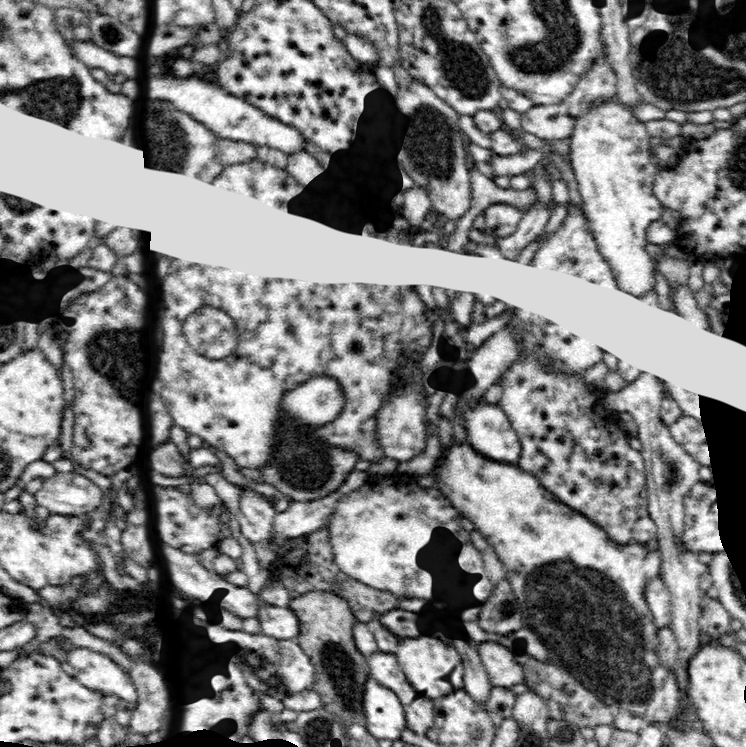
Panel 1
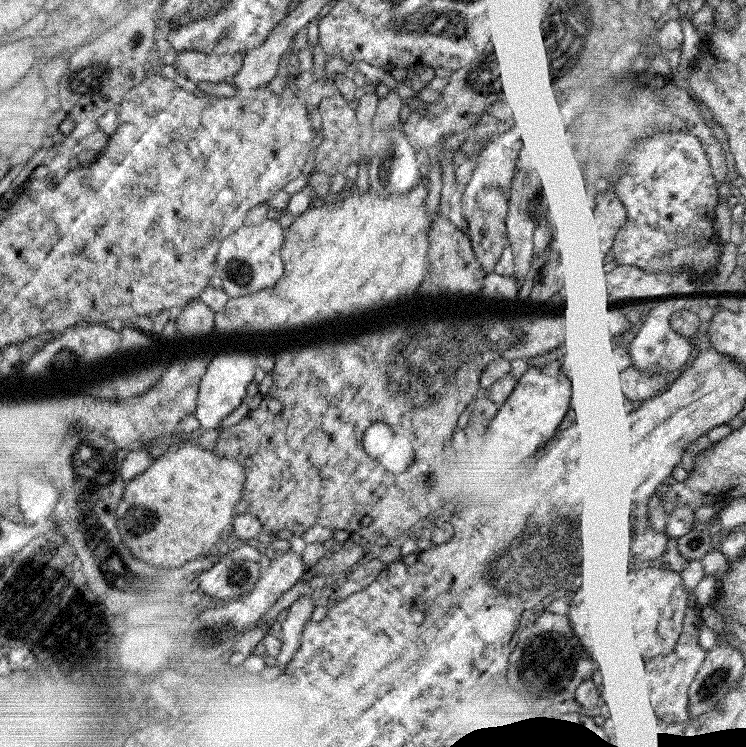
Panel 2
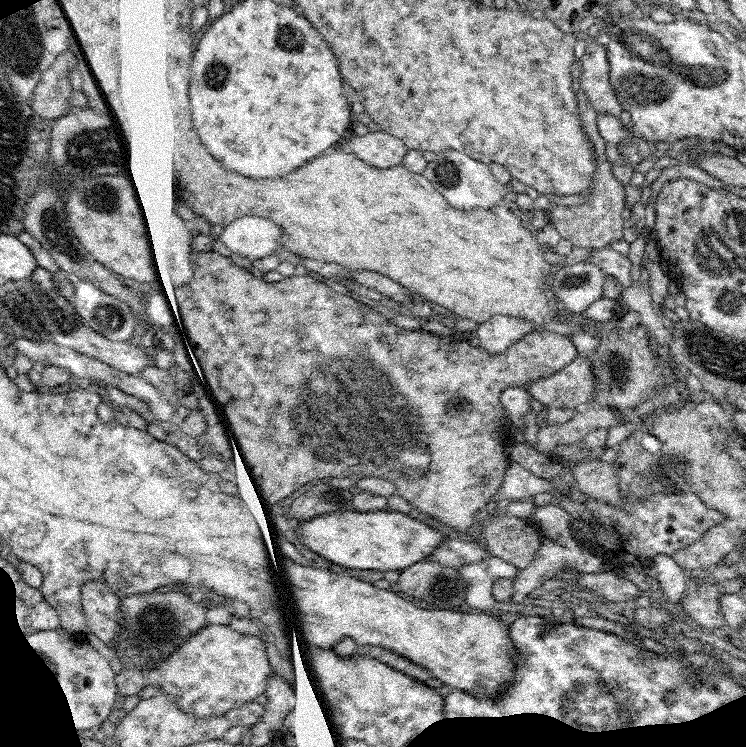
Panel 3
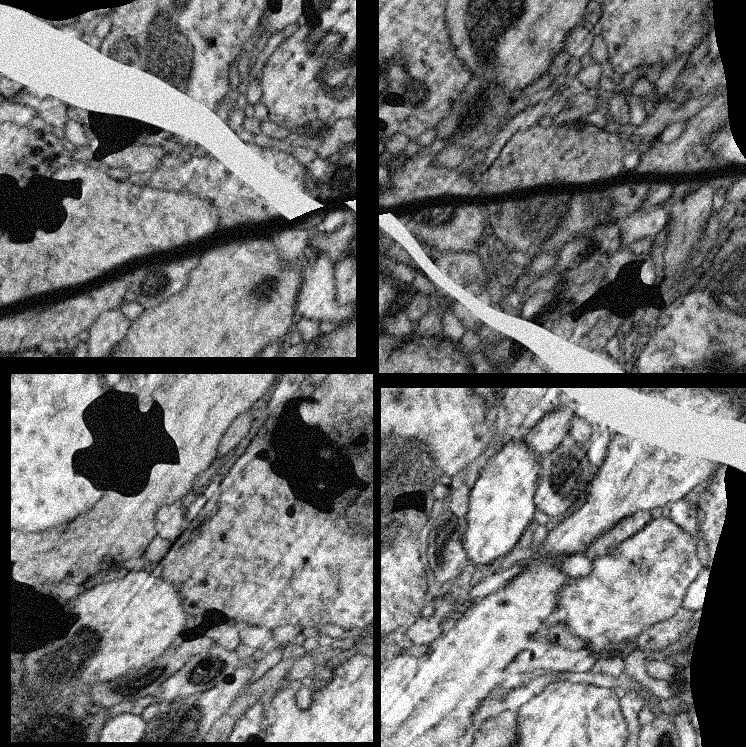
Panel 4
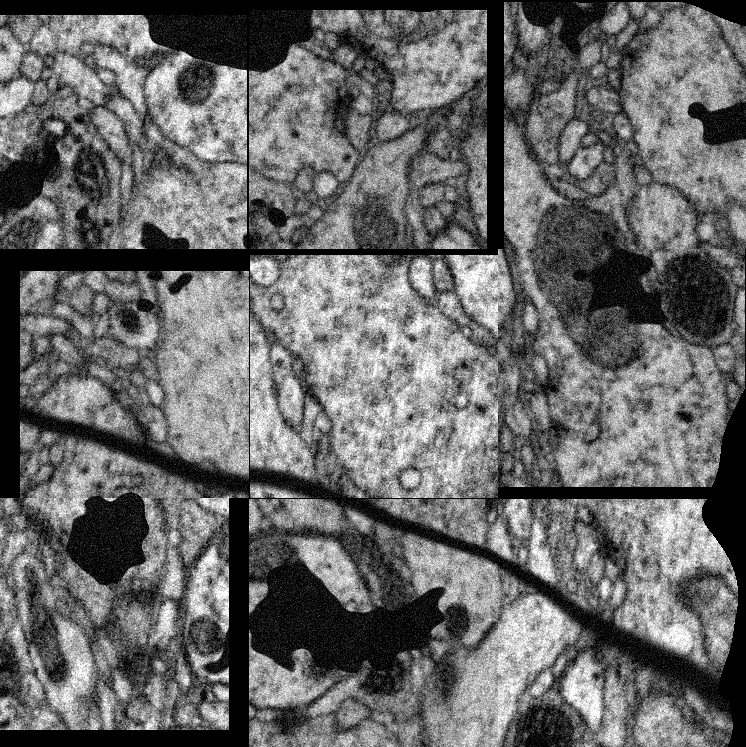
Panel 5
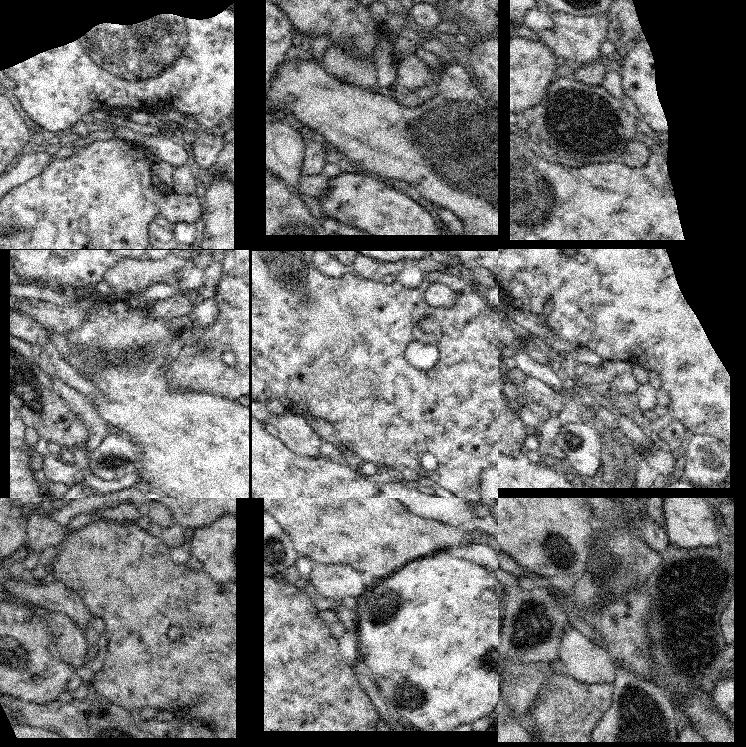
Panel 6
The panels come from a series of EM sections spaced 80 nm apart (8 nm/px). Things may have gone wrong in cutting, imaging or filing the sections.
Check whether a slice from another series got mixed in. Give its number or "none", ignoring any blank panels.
1

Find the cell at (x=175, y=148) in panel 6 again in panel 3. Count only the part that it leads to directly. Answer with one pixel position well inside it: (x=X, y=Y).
(x=480, y=577)

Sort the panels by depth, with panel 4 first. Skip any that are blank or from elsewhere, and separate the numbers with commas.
4, 3, 2, 6, 5

